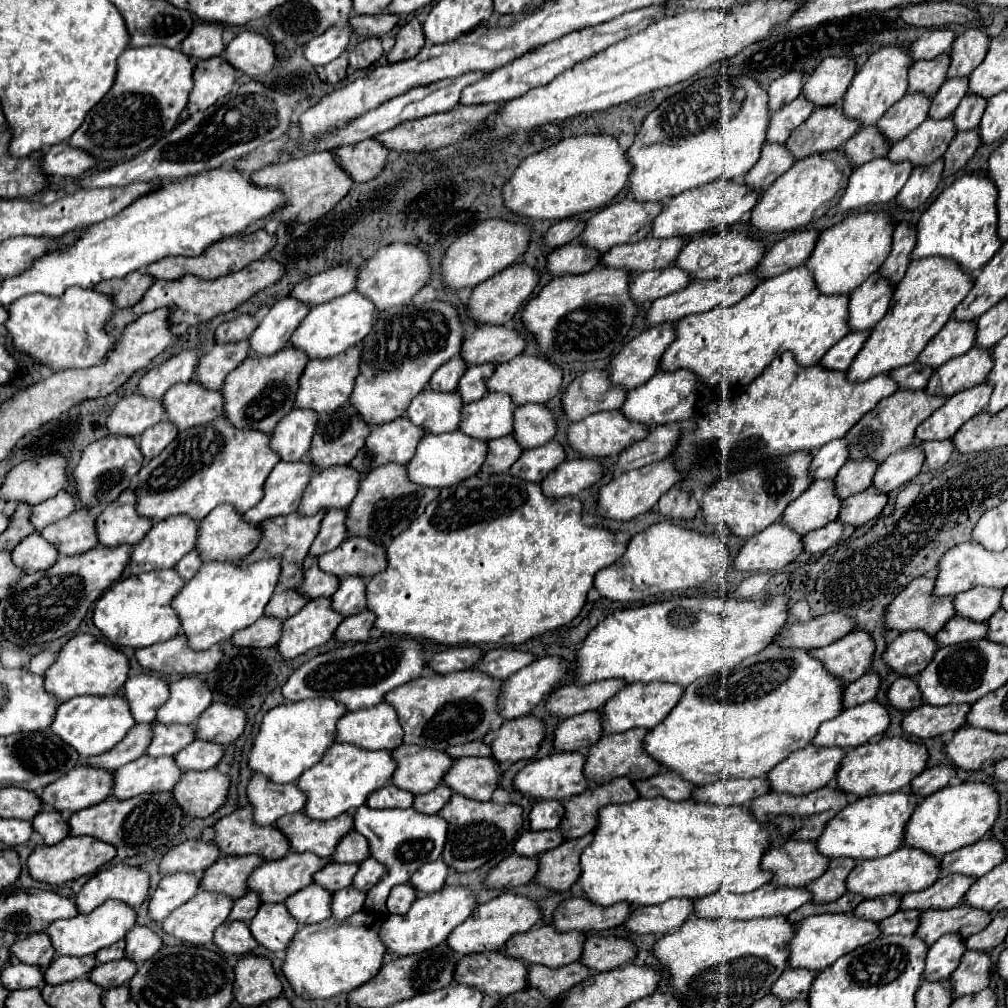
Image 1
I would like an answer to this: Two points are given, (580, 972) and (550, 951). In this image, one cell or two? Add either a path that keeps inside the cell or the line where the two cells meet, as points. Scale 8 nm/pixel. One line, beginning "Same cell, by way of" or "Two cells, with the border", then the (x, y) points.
Two cells, with the border (528, 965), (543, 965), (549, 968), (558, 968), (561, 966), (566, 966), (567, 964), (572, 964), (573, 962), (580, 961)

